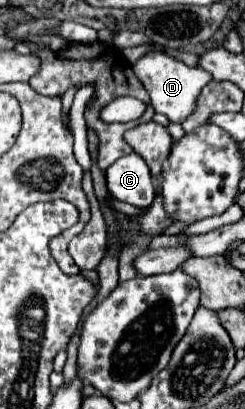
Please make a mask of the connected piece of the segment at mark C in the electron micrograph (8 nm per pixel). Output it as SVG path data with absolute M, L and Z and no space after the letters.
M136 153L114 161L114 165L106 169L106 185L110 195L134 207L146 207L156 197L150 169L144 165L144 159Z

